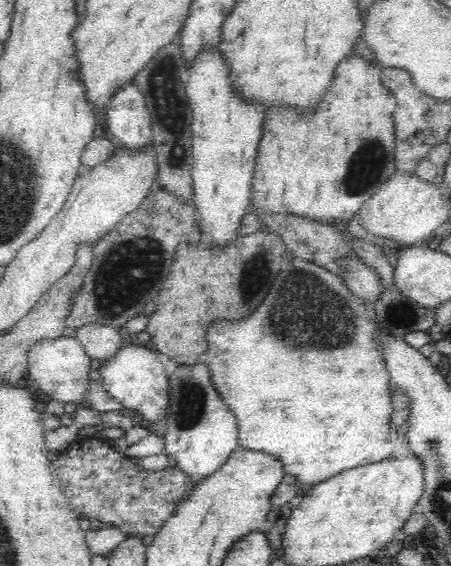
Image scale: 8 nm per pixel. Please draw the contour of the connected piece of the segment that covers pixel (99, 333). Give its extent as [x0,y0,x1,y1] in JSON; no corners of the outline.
[77,324,123,359]

